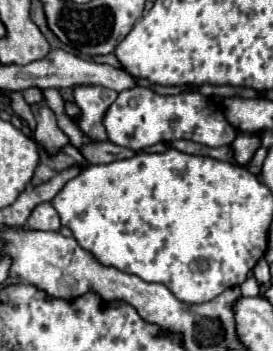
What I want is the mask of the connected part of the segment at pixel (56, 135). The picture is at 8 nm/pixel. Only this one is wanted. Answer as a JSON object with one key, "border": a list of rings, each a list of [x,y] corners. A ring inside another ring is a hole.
{"border":[[[28,88],[24,90],[24,100],[32,106],[34,118],[36,118],[36,130],[34,130],[34,140],[42,146],[44,154],[54,156],[56,152],[60,152],[60,148],[68,146],[70,140],[68,136],[58,128],[56,116],[54,112],[44,106],[42,102],[42,94],[38,88]]]}

